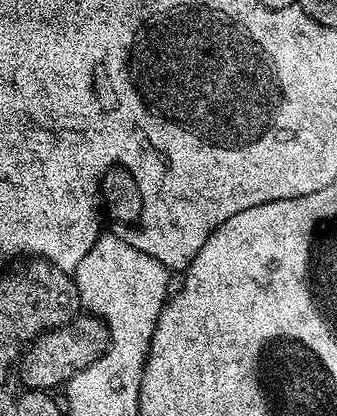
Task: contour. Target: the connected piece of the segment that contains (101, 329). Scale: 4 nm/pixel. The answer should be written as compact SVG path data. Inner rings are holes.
M91 315L77 316L71 325L63 325L60 329L49 329L41 333L18 362L18 377L25 381L28 389L56 391L68 384L78 371L90 367L108 350L108 327L98 317Z

